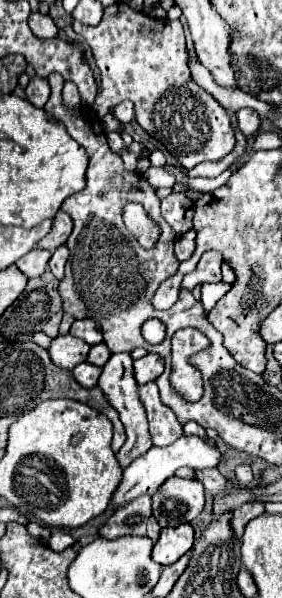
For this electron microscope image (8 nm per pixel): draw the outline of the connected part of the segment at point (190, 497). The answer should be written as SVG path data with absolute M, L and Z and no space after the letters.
M166 479L164 487L152 495L152 515L160 527L192 523L204 509L204 487L196 479Z

